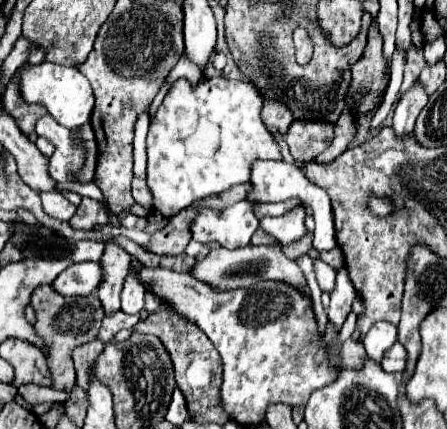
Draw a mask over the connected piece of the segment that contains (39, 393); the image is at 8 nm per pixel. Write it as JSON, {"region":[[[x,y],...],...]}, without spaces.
{"region":[[[35,384],[22,385],[18,388],[18,392],[31,406],[47,402],[65,402],[70,397],[69,392],[57,391]]]}

